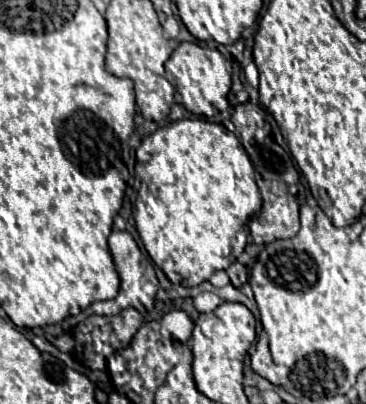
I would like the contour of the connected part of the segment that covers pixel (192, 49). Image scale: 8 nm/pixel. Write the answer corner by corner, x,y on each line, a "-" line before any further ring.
182,41
170,59
164,63
166,78
181,96
181,103
196,115
212,117
214,113
229,109
228,93
231,91
231,66
218,49
208,49
198,43

